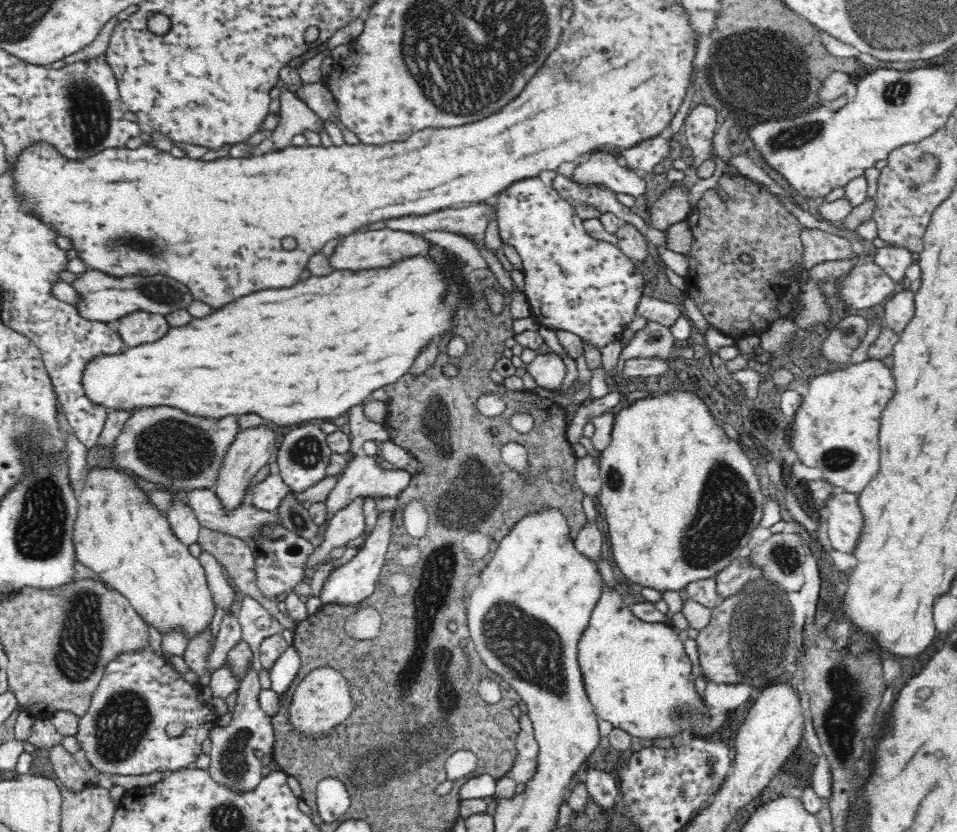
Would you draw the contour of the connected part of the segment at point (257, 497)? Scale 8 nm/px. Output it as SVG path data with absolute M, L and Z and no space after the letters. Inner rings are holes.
M268 474L263 481L254 486L252 491L252 503L270 512L278 511L284 500L294 493L294 489L278 474Z

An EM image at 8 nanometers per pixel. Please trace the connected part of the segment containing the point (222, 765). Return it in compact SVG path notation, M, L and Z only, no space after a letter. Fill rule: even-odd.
M250 670L250 674L244 678L238 690L238 698L230 724L217 726L216 732L212 732L211 750L208 753L210 756L210 764L207 768L208 777L218 787L236 795L248 795L261 786L263 764L254 756L254 750L271 754L274 750L276 734L272 729L272 717L260 707L261 690L258 675Z

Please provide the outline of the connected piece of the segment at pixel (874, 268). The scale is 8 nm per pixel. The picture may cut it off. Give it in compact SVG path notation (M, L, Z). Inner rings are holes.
M863 261L838 283L839 296L854 309L872 308L895 295L896 281L873 261Z

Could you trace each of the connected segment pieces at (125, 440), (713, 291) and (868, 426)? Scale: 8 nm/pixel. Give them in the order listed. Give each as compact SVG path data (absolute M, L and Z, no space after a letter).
M141 406L115 440L114 462L170 490L213 488L224 458L241 430L236 416L192 416L176 406Z
M723 173L718 186L704 192L687 219L693 241L689 254L689 271L685 292L692 298L711 327L728 335L735 342L745 337L760 337L768 333L775 322L793 321L800 314L804 283L804 254L801 235L806 226L788 210L786 202L762 183L744 175Z
M868 359L861 364L854 364L845 366L842 372L836 372L836 374L820 374L819 376L812 378L812 388L804 400L804 406L800 410L800 414L796 416L796 426L792 426L793 430L796 431L794 436L790 436L790 442L792 443L792 448L795 450L794 457L798 460L804 460L808 466L814 466L814 468L822 468L824 470L824 479L828 482L836 485L840 490L860 494L862 489L867 486L868 482L880 472L880 450L878 450L878 426L880 426L880 416L882 412L886 410L886 406L894 400L894 394L896 394L896 383L894 382L894 377L890 368L883 364L881 360Z

